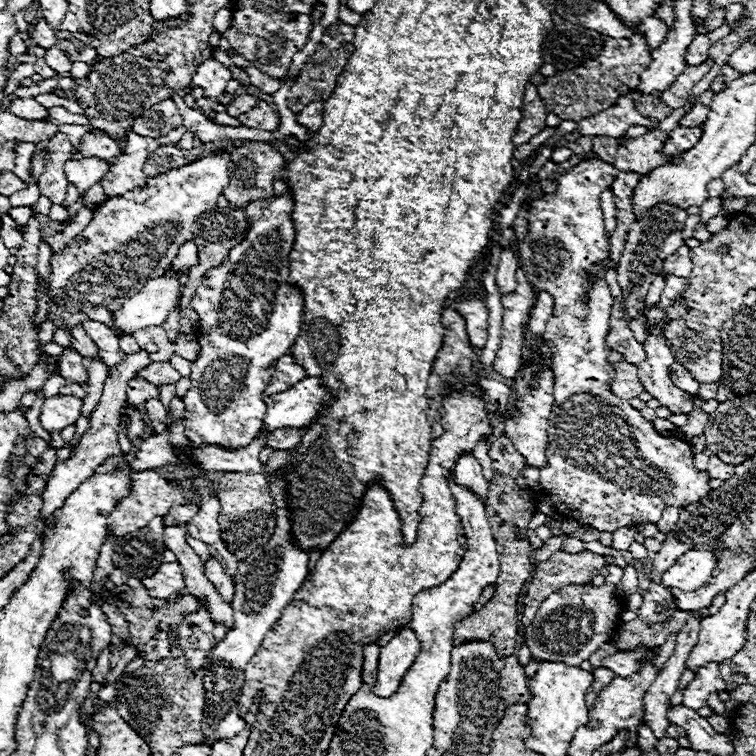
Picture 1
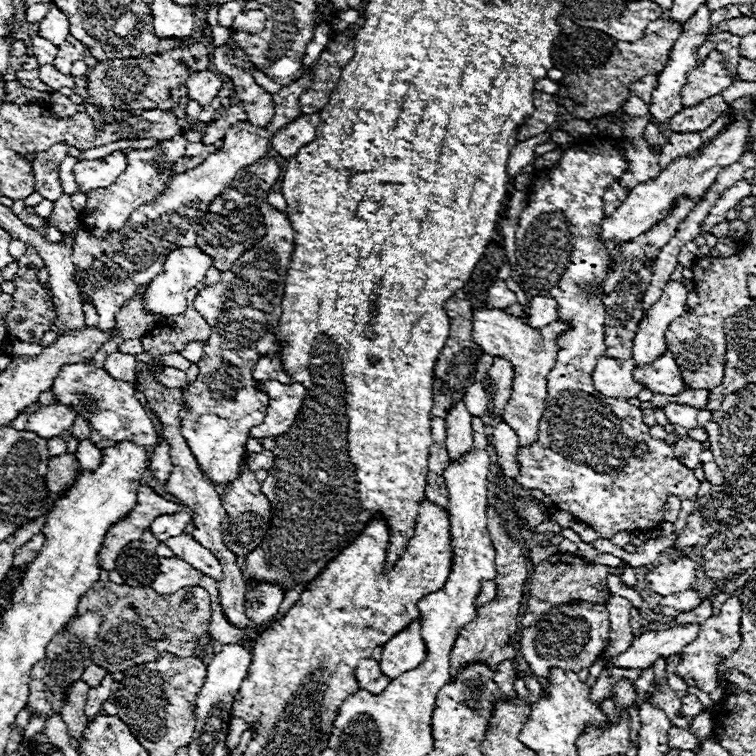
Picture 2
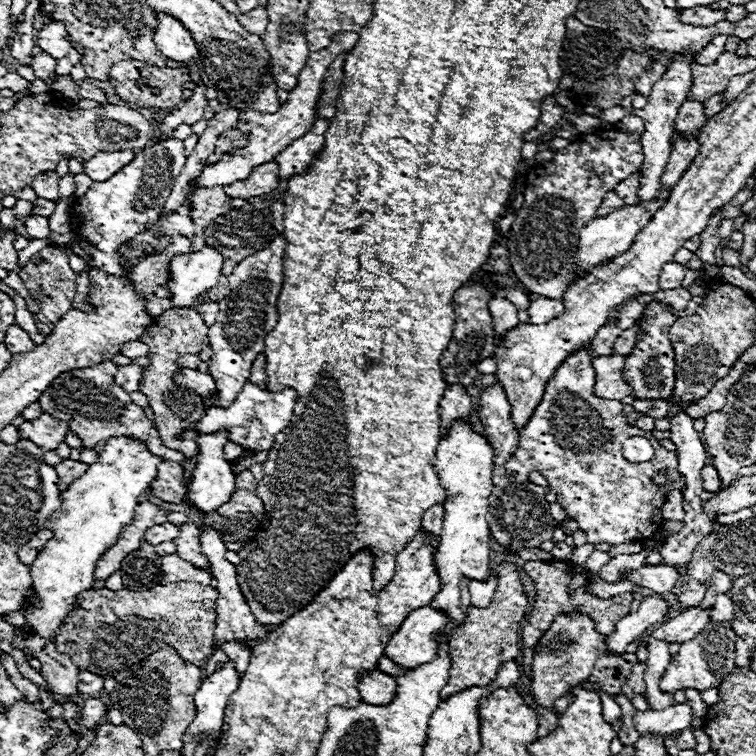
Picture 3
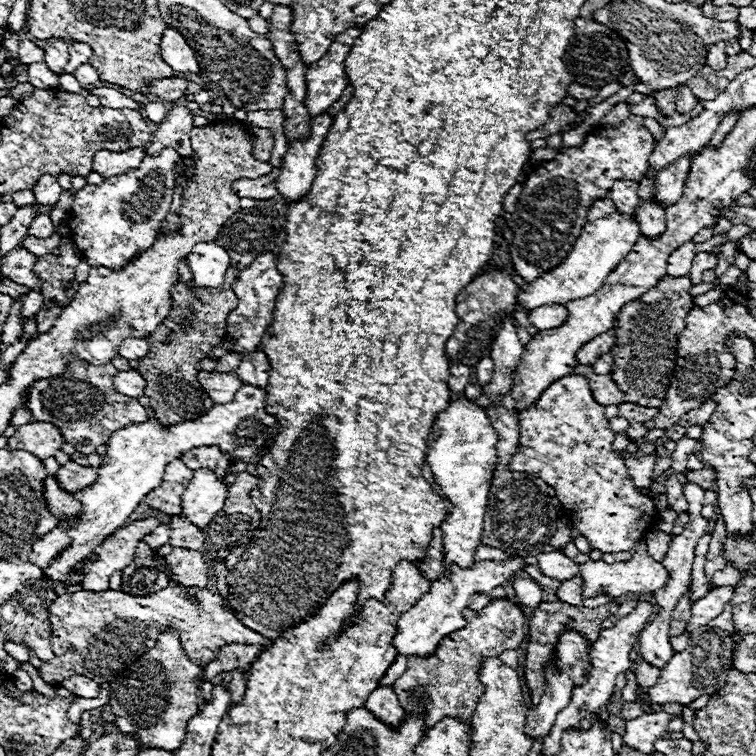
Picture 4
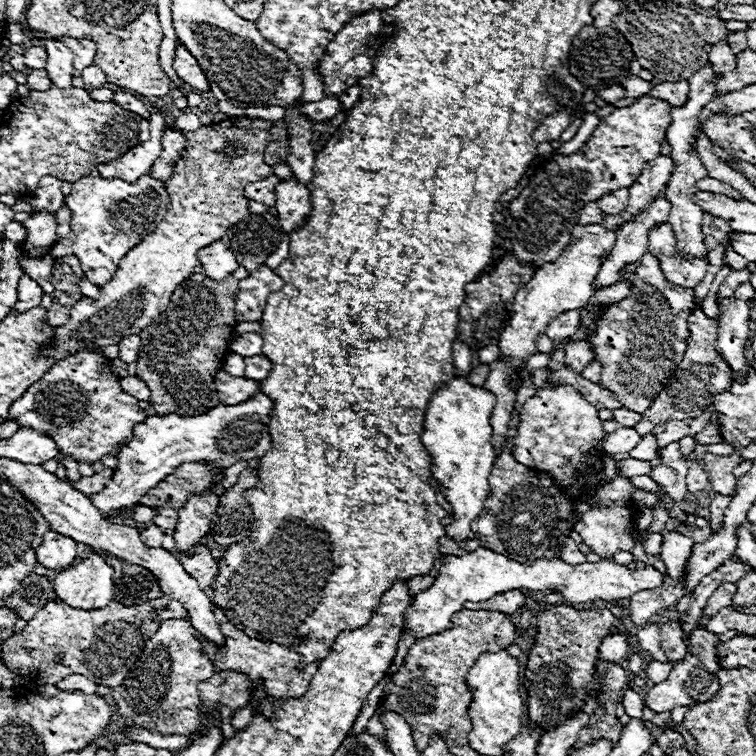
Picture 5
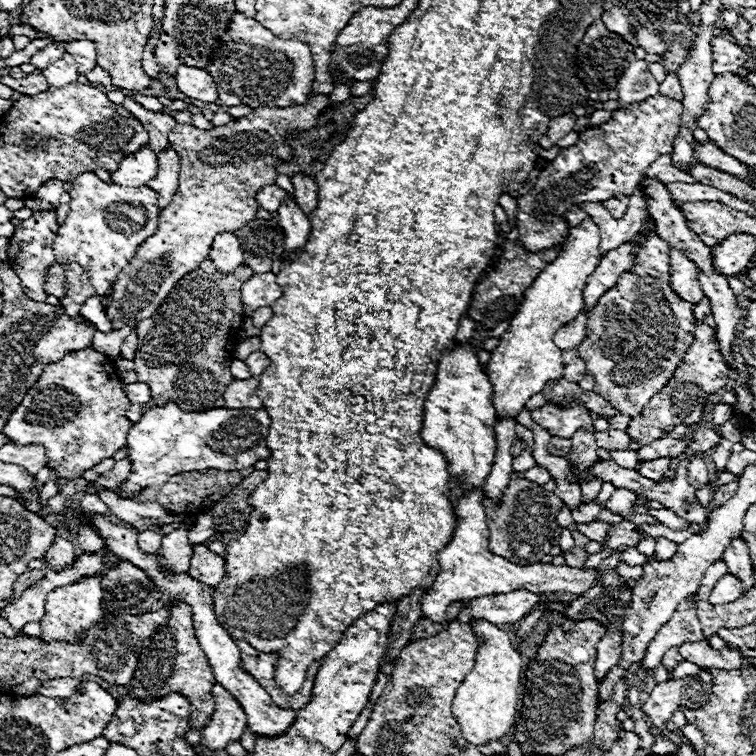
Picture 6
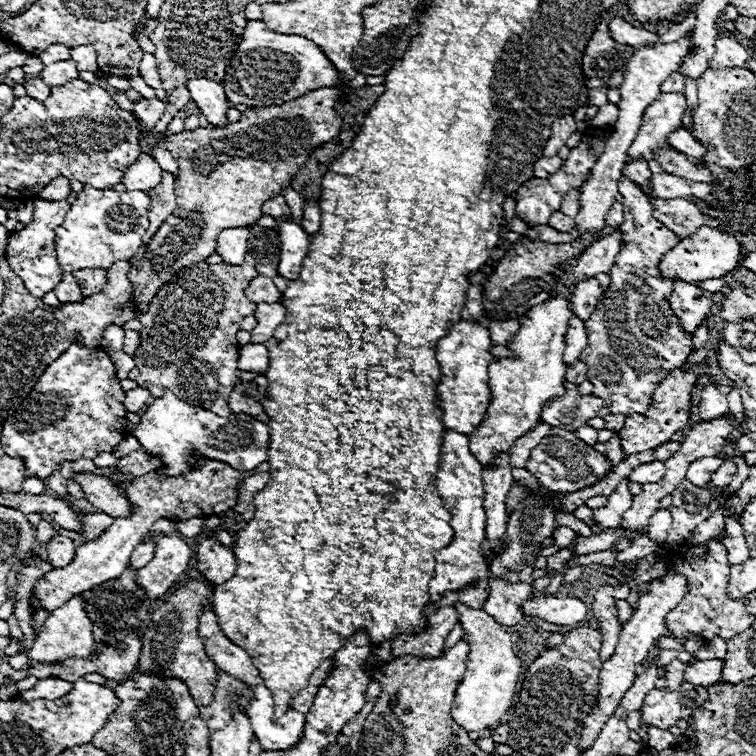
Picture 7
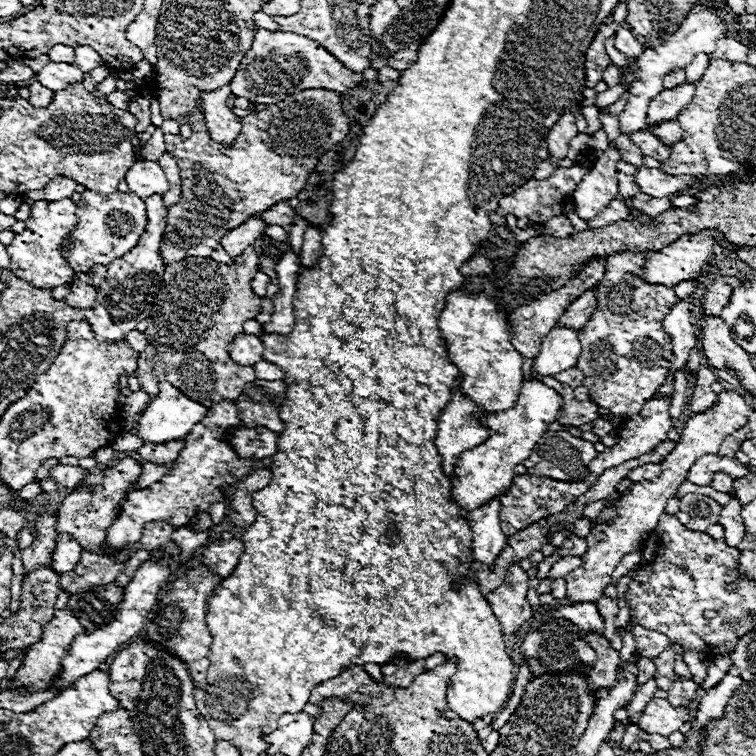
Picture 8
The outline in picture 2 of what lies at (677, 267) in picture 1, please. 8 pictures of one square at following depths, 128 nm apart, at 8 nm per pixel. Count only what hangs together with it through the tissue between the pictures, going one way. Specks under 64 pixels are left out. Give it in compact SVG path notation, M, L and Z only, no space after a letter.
M688 242L678 254L678 264L684 268L690 268L696 262L696 258L698 258L698 246L694 242Z

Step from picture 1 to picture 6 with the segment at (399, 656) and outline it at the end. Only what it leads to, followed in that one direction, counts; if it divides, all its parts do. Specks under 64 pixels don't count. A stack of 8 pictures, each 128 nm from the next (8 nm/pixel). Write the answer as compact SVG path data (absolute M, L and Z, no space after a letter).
M468 492L460 498L458 506L456 506L456 530L454 530L454 538L452 542L438 552L438 562L440 562L440 572L434 580L434 584L422 594L420 598L420 610L422 610L422 616L424 618L430 618L432 622L446 622L446 610L452 602L464 602L464 600L474 600L474 598L480 598L480 596L490 596L490 594L508 594L508 592L514 592L514 590L528 590L528 592L534 592L534 594L552 594L552 592L570 592L570 594L584 594L588 592L596 582L600 582L608 592L616 592L616 590L622 590L626 588L626 580L616 572L616 570L602 570L598 572L596 568L570 568L570 566L554 566L554 564L542 564L542 562L536 562L536 564L530 564L530 566L518 566L514 562L508 562L496 554L492 554L488 550L488 528L486 528L486 514L484 514L484 508L480 504L482 500L482 492Z

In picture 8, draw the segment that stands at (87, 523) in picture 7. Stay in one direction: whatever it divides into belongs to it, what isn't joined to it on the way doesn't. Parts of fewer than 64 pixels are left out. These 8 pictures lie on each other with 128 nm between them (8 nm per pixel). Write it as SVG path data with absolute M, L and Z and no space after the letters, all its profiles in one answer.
M142 462L142 474L135 482L135 489L142 489L158 480L161 480L162 475L167 474L172 468L174 463L157 465L152 462Z

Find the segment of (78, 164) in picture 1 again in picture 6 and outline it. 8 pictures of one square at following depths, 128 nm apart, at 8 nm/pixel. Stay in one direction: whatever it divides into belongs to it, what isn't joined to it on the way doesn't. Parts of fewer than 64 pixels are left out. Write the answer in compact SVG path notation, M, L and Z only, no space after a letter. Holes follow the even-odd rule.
M136 94L131 97L134 101L138 102L140 105L144 106L150 111L156 113L162 113L163 111L164 105L159 102L157 97L142 94ZM144 144L144 148L136 150L132 156L124 156L124 160L120 160L118 164L118 170L114 170L110 178L120 186L142 186L152 176L156 176L156 170L156 152L148 144Z

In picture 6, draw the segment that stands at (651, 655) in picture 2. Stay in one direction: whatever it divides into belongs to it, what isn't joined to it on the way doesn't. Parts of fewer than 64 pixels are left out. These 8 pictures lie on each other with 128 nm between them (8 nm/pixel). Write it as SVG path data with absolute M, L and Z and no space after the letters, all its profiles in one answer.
M726 574L714 584L714 588L710 592L710 604L734 602L740 596L742 596L742 582L734 574Z

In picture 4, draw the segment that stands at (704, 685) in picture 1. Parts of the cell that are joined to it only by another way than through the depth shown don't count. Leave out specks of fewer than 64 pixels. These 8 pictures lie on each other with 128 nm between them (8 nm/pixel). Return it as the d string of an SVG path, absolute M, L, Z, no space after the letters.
M652 712L652 714L638 716L634 720L628 720L624 744L644 754L652 754L654 742L666 734L666 726L670 720L672 720L672 714L668 712Z

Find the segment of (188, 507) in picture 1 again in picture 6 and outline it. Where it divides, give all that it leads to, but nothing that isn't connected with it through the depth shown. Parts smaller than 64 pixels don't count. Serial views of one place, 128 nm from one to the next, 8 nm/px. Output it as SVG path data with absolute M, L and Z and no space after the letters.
M146 530L146 532L138 534L138 546L148 554L154 554L160 550L160 540L162 540L162 536L154 530Z

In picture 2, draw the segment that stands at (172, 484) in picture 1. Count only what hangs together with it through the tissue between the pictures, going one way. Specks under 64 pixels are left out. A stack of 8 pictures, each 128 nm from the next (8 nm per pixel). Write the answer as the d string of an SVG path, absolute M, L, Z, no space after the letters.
M142 484L140 492L138 492L136 508L128 516L124 516L124 520L118 520L106 532L104 544L98 554L102 570L114 570L116 558L128 542L140 540L140 536L152 524L152 520L156 520L162 514L178 512L178 508L180 508L178 504L174 504L174 502L166 500L164 496L160 496L158 492L154 492L154 488L150 488L148 484Z

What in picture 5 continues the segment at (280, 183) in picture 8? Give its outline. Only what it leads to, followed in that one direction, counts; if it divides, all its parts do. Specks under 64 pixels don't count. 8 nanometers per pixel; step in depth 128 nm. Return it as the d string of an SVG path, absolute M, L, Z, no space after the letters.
M226 118L218 124L186 132L186 152L178 164L174 164L174 172L166 182L170 202L164 222L170 226L158 226L156 232L144 236L144 242L120 260L116 276L98 288L100 296L96 300L82 296L82 300L70 308L70 320L56 328L50 346L42 348L40 354L66 360L82 350L94 352L96 348L118 344L124 336L140 334L156 320L168 306L176 286L198 266L196 252L220 240L228 226L250 216L248 198L242 194L246 184L272 176L272 166L262 158L270 128L272 122L260 118Z

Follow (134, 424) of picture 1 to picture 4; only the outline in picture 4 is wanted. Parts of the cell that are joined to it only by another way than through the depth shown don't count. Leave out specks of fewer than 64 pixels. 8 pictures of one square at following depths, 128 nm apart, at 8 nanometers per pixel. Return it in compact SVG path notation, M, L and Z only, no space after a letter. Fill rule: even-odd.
M76 360L68 364L68 370L60 376L38 380L28 392L26 406L30 408L36 422L52 422L60 428L66 442L72 442L76 450L84 456L92 454L100 444L112 436L112 432L148 420L146 410L138 400L124 396L114 390L112 380L118 370L112 364L92 366L88 362ZM62 396L80 396L80 398L62 398ZM212 446L212 448L192 448L192 452L184 452L184 456L180 456L180 460L192 470L210 468L222 480L226 476L228 466L230 466L228 456L216 446Z

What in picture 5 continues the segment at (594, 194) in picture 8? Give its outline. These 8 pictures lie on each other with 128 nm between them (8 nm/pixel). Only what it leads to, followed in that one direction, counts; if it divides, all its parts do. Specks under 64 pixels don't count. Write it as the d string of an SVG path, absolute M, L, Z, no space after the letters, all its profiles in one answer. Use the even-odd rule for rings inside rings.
M628 76L628 78L622 82L622 88L626 90L628 96L632 96L632 98L640 98L640 96L648 94L652 86L650 86L646 80L638 78L638 76ZM578 224L576 230L572 230L572 242L568 244L568 248L564 248L564 252L554 262L548 262L542 268L538 268L536 276L532 276L532 280L520 292L516 292L514 312L500 336L498 348L500 354L506 354L510 362L518 368L518 380L524 358L538 352L536 336L544 332L546 324L560 312L584 308L590 302L590 298L594 296L596 274L602 262L610 256L616 244L616 236L618 234L606 230L602 224Z

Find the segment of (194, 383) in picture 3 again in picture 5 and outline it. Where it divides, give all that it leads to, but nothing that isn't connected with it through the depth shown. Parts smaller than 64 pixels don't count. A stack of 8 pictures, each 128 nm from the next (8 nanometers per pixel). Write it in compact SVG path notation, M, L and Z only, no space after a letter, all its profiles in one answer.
M224 370L216 372L214 384L216 384L216 392L218 392L222 404L240 404L240 402L248 400L260 388L258 382L246 380L240 376L230 376Z

